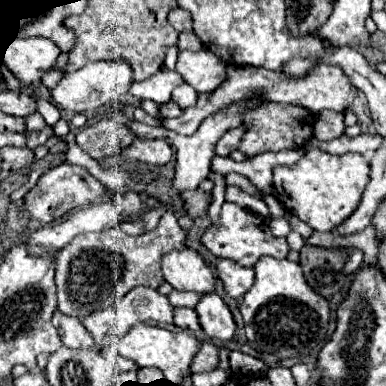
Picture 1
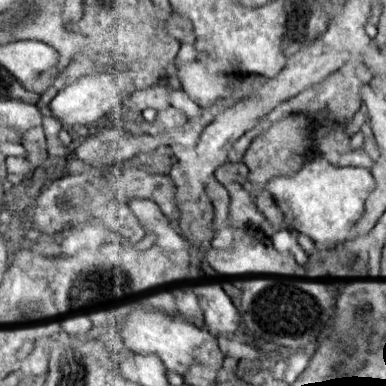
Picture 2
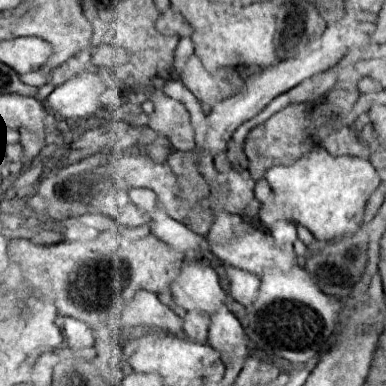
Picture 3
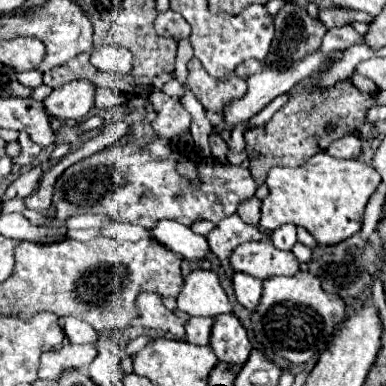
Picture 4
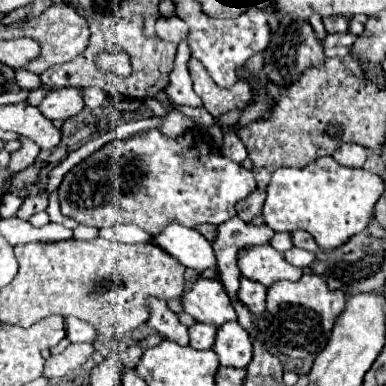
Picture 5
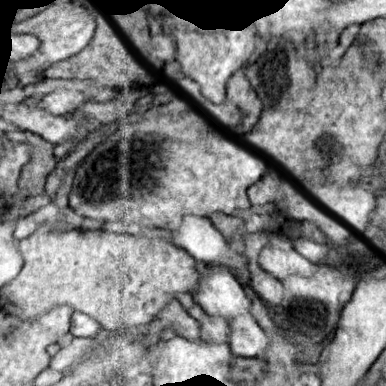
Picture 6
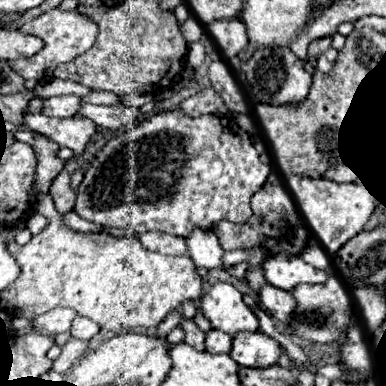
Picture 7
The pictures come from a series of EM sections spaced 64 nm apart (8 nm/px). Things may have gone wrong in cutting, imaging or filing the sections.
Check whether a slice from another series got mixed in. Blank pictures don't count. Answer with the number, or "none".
none

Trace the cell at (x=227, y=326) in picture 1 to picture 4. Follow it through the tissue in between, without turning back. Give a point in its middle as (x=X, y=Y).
(x=229, y=341)

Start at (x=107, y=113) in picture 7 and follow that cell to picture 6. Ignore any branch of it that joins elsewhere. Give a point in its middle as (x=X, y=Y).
(x=107, y=112)

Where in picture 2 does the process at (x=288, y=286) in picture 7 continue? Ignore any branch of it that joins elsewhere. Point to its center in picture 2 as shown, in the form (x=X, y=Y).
(x=254, y=257)

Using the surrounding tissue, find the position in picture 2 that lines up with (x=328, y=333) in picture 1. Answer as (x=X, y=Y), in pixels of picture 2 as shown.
(x=326, y=318)

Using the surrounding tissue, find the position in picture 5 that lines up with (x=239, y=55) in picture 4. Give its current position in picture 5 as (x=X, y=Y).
(x=239, y=55)

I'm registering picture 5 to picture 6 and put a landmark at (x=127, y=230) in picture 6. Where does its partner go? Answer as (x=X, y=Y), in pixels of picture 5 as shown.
(x=120, y=239)

